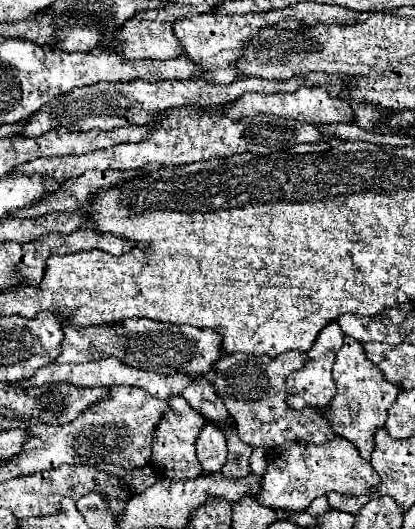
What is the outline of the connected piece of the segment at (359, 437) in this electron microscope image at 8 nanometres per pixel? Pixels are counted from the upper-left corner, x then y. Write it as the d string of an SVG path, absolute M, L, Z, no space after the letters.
M345 336L343 348L337 352L333 366L333 380L337 384L337 396L331 400L329 406L319 408L319 412L329 414L335 434L355 444L359 454L369 462L375 450L375 432L385 426L387 410L397 398L399 390L393 384L389 384L383 378L383 374L365 358L363 346L351 336Z

